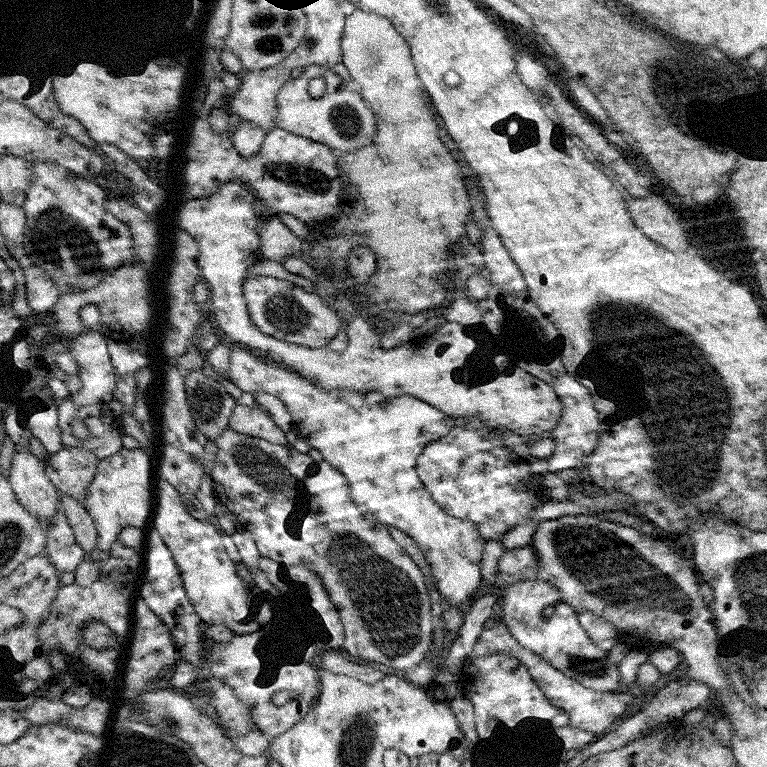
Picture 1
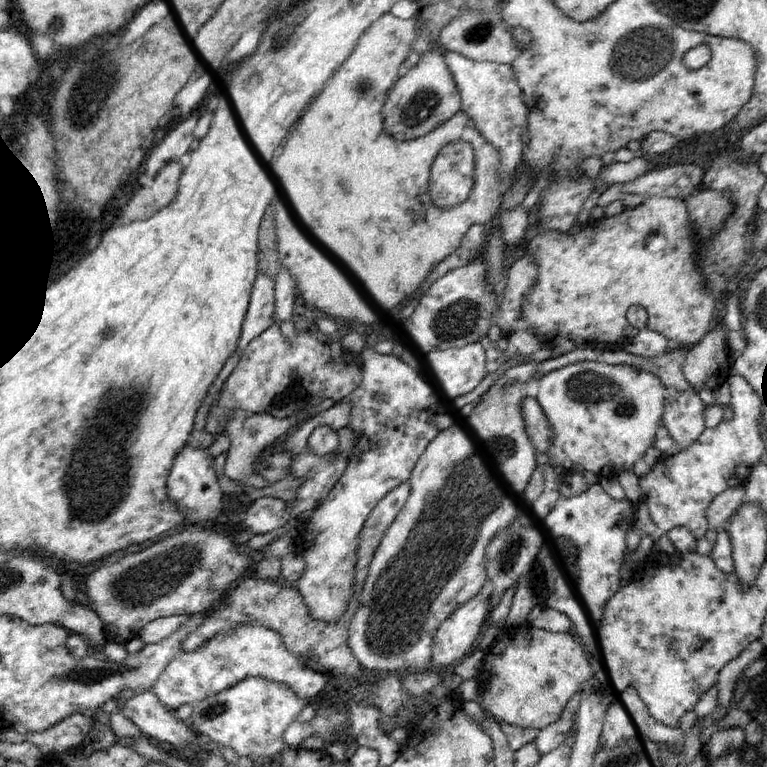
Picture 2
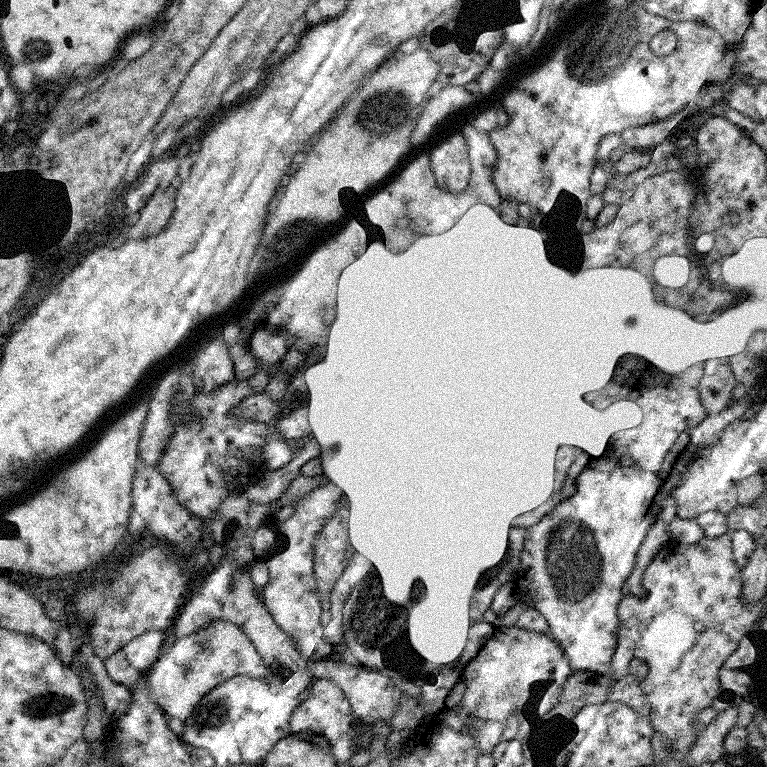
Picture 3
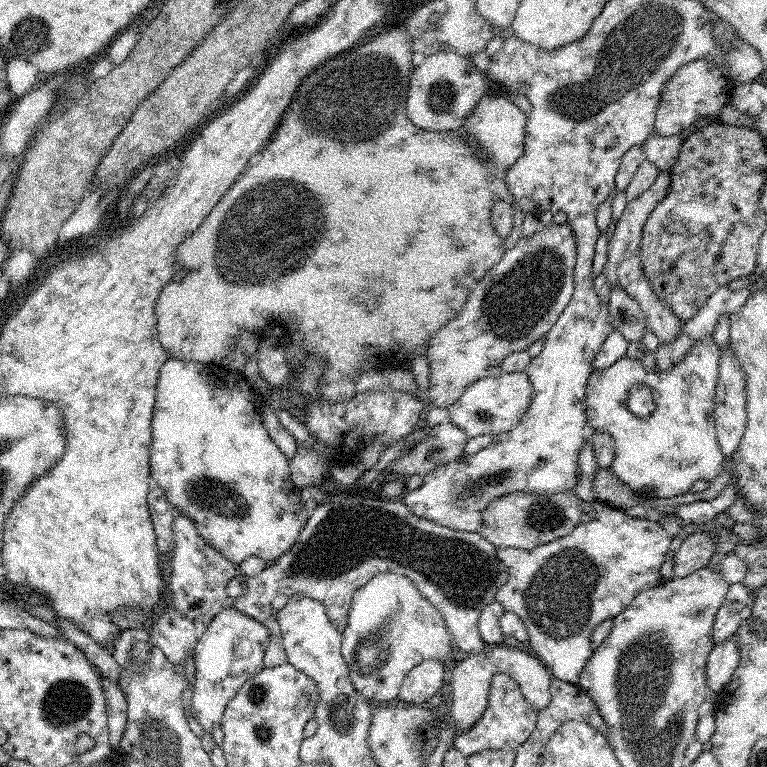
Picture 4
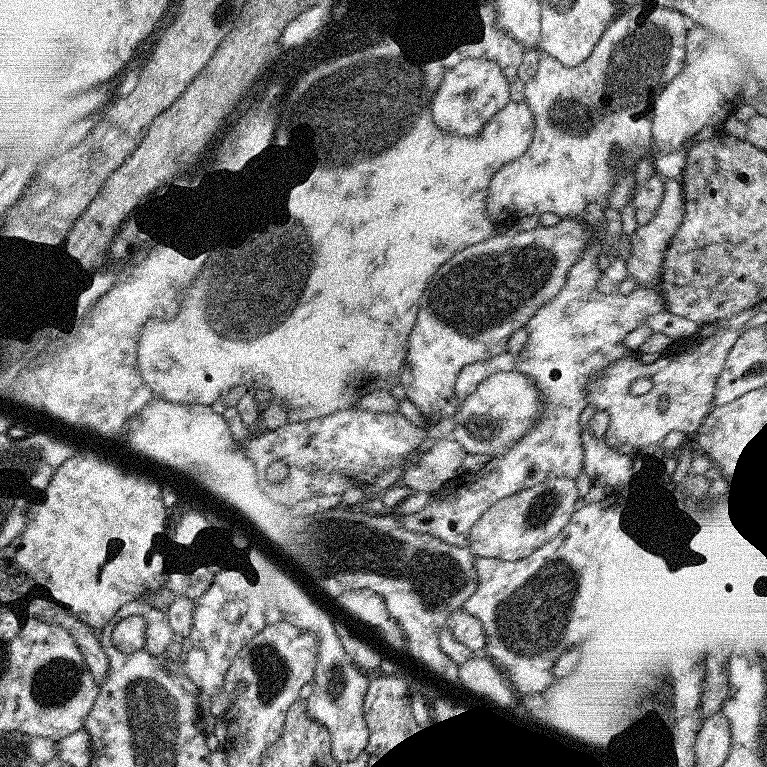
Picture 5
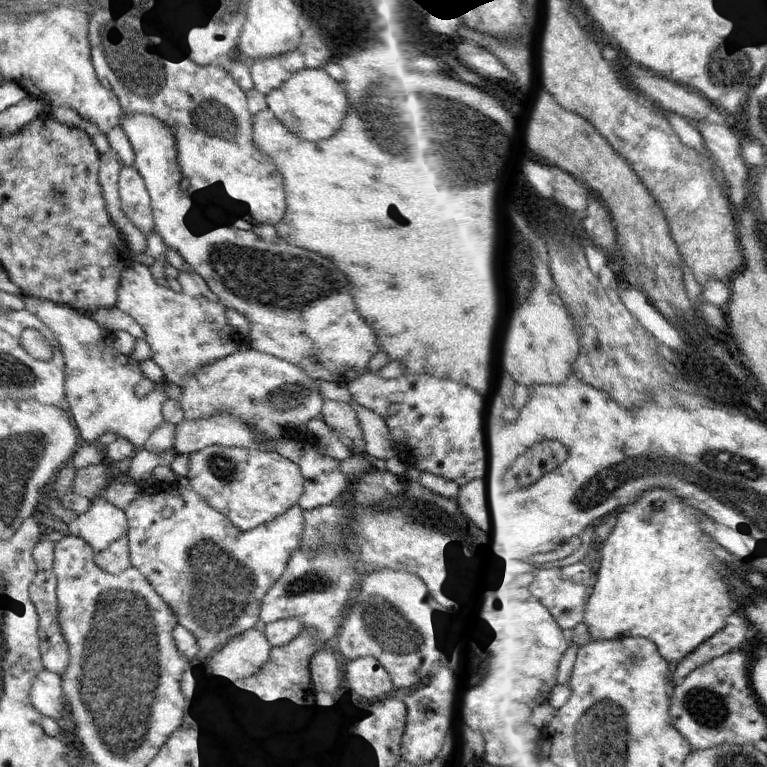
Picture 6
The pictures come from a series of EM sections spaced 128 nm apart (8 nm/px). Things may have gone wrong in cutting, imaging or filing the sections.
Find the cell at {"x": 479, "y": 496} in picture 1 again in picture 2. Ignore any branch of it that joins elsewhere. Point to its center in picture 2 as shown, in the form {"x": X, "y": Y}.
{"x": 322, "y": 474}

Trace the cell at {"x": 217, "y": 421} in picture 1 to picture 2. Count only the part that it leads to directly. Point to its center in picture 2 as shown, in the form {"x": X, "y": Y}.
{"x": 541, "y": 434}

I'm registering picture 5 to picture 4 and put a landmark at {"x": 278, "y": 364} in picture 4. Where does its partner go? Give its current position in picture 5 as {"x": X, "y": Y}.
{"x": 260, "y": 400}

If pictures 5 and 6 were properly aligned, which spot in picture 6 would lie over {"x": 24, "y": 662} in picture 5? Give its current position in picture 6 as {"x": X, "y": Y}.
{"x": 737, "y": 683}

